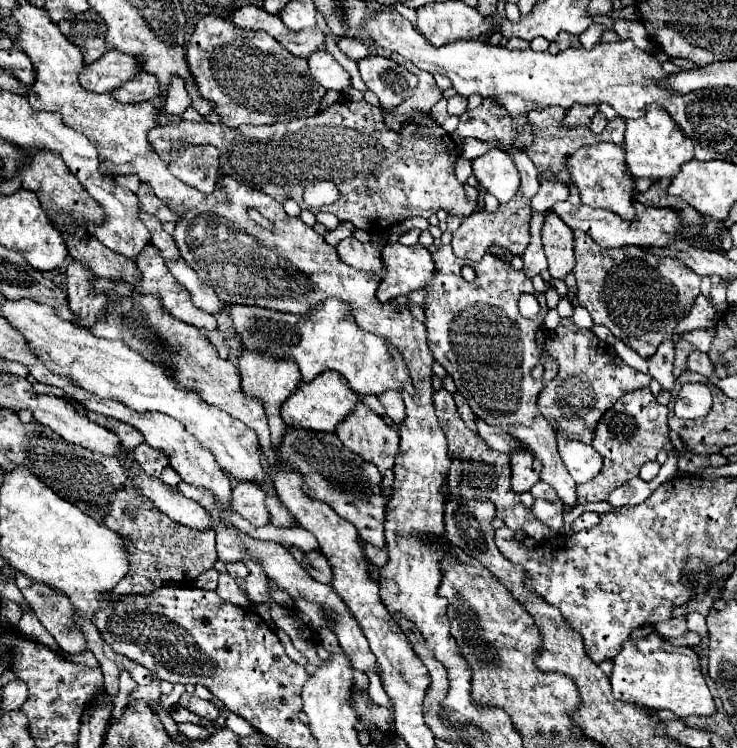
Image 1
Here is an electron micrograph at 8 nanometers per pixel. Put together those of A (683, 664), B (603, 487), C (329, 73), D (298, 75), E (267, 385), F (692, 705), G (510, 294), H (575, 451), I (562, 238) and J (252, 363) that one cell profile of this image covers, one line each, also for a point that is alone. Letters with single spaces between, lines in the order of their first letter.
A F
B
C
D
E J
G
H
I

